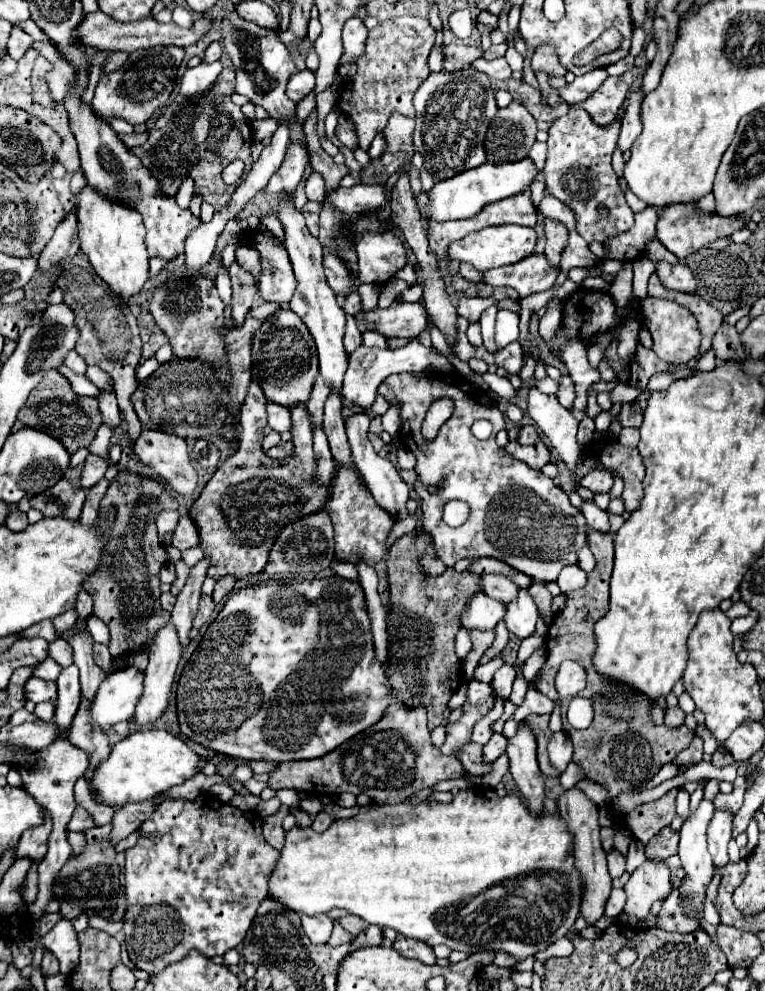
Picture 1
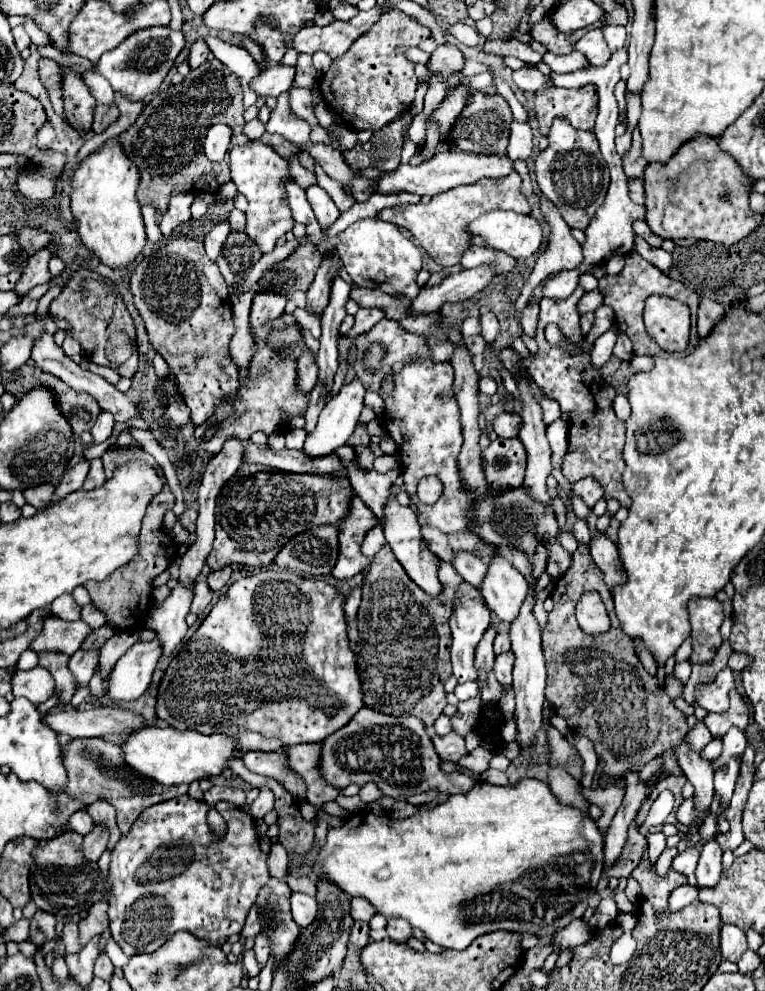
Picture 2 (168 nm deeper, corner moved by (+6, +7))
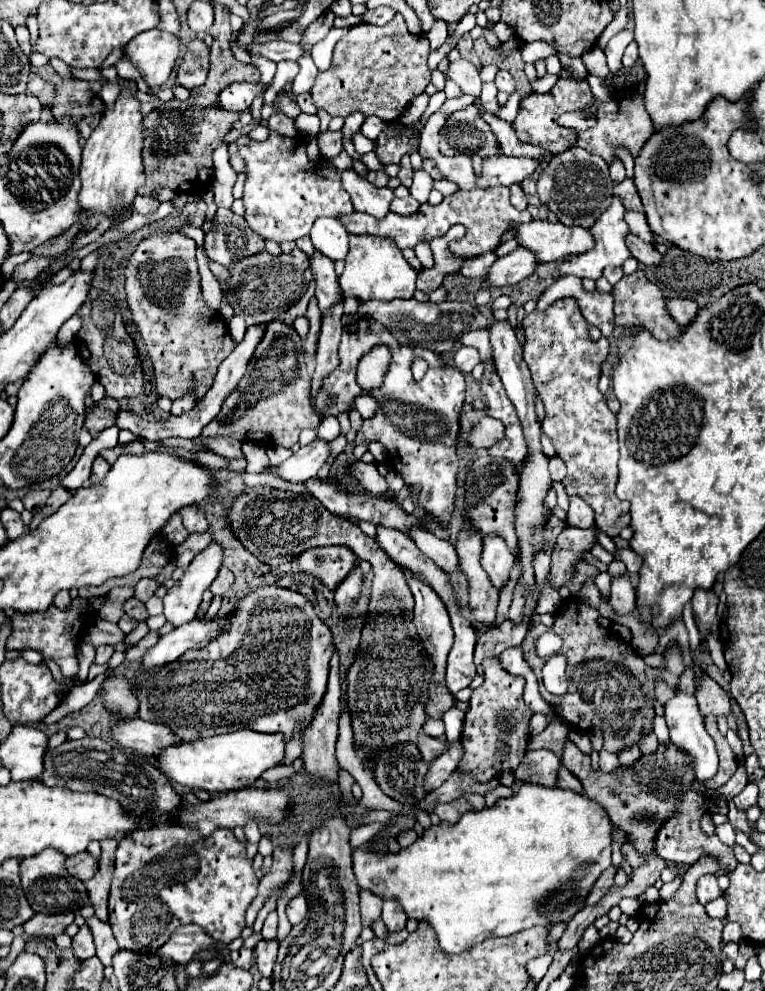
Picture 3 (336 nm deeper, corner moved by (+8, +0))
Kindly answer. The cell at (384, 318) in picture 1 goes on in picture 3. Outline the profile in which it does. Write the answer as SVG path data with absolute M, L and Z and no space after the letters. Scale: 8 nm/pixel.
M517 247L505 257L499 257L491 271L487 273L487 283L491 287L505 287L505 285L515 285L529 277L537 269L539 261L535 259L535 253L523 247Z

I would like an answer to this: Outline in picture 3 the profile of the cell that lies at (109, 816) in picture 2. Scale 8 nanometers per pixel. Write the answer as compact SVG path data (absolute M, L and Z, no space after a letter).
M107 839L101 843L101 861L99 861L99 871L95 873L93 879L89 879L85 883L91 907L95 909L95 917L99 917L101 921L109 919L109 911L107 911L107 899L109 899L109 887L111 887L111 875L113 875L113 861L115 861L115 849L117 849L117 841L115 839Z

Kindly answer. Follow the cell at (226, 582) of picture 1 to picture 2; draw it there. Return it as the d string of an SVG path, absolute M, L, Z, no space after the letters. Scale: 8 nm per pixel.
M225 566L225 568L221 568L221 570L213 570L213 572L207 576L207 584L209 584L209 588L211 588L213 592L217 592L217 590L221 590L223 586L229 584L229 578L231 578L231 568Z

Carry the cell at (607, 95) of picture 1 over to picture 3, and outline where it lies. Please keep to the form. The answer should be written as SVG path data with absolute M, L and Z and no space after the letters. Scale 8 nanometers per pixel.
M559 79L555 83L555 87L549 93L543 93L543 95L541 93L531 93L531 95L521 99L517 119L513 121L513 129L517 133L517 139L523 141L523 143L539 145L539 147L547 149L553 155L557 155L561 151L567 151L569 147L575 145L575 131L559 127L557 117L565 111L591 107L593 101L595 101L595 97L591 93L589 83L587 81L575 81L575 79Z

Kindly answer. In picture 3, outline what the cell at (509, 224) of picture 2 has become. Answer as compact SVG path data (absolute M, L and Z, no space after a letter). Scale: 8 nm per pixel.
M531 221L515 225L519 231L517 239L529 251L535 251L537 259L543 261L561 261L569 255L581 255L595 247L595 239L585 227L567 227L561 221Z

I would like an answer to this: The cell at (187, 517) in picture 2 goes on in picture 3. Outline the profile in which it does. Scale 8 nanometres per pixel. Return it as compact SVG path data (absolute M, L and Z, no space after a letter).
M187 507L187 511L181 511L183 517L183 525L187 527L189 533L203 533L209 529L209 521L205 517L205 513L197 507Z

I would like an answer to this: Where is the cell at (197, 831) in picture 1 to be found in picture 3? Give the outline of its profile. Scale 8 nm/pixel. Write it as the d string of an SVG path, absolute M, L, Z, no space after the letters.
M167 821L149 829L139 829L119 841L109 895L109 925L119 947L129 951L155 951L177 927L187 923L205 927L207 933L221 943L231 943L245 929L245 911L257 895L257 885L253 861L247 857L245 845L235 839L233 831L215 831L209 839L199 839L193 827L179 827Z

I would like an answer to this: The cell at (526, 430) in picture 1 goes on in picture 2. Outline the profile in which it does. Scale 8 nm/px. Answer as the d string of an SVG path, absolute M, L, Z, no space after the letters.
M499 414L493 422L493 430L499 438L515 438L521 430L521 416L519 414Z

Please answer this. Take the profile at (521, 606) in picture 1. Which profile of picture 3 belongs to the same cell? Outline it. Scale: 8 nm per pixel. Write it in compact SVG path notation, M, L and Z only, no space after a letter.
M483 535L483 553L481 567L487 571L493 587L503 587L509 579L509 571L513 567L515 555L507 547L505 539L499 535Z

